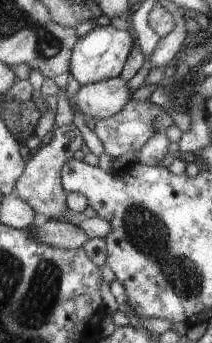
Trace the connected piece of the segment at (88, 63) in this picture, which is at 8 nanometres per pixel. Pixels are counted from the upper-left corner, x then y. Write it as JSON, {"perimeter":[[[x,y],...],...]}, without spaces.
{"perimeter":[[[97,25],[89,33],[78,38],[72,52],[71,72],[81,86],[119,77],[134,46],[135,40],[127,30],[118,30],[111,25]]]}

